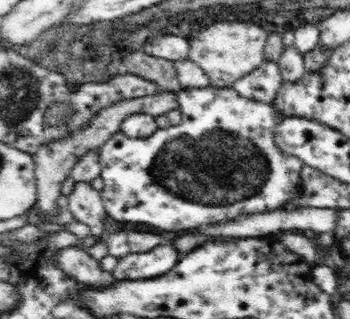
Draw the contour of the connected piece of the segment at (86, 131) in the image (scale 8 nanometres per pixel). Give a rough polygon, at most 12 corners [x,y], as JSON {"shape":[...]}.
{"shape":[[160,91],[101,109],[87,125],[53,139],[34,156],[36,202],[29,223],[60,214],[61,183],[99,150],[123,119],[177,109]]}

